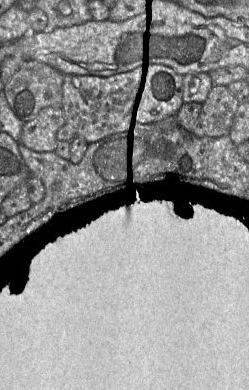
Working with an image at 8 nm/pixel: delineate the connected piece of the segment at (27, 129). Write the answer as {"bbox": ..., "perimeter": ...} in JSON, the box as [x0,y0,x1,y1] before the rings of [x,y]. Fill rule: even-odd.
{"bbox":[19,108,65,152],"perimeter":[[[43,108],[36,118],[23,124],[19,143],[36,152],[54,152],[57,131],[65,124],[61,108]]]}

